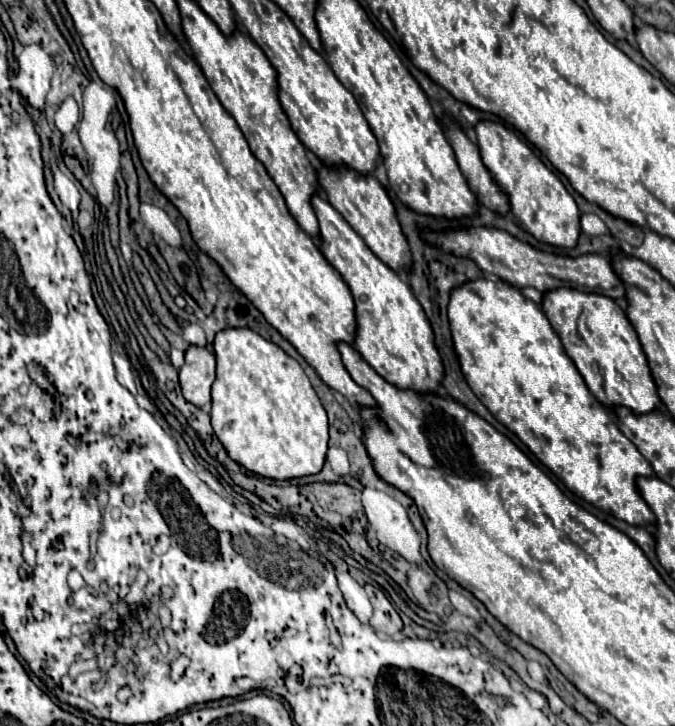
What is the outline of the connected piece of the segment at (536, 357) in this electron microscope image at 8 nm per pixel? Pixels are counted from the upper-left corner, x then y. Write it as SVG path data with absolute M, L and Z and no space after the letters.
M477 278L453 288L447 316L461 372L487 410L511 432L515 432L517 438L539 458L539 462L545 464L559 480L565 480L565 486L585 502L629 524L653 526L655 514L639 496L635 486L637 476L653 474L651 464L641 456L641 452L637 452L637 446L623 436L609 410L589 392L583 376L565 354L559 336L541 308L503 280Z

